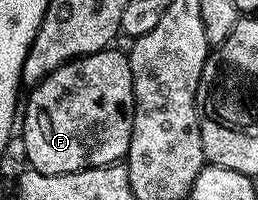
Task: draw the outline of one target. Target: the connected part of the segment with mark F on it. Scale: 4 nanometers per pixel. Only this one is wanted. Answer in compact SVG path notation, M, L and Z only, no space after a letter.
M106 49L99 53L91 53L87 57L73 59L70 63L64 63L59 69L51 72L46 79L40 79L38 83L32 84L29 100L24 100L23 114L19 119L19 134L25 146L25 163L32 170L44 175L66 175L76 171L86 171L92 167L112 167L120 164L128 156L131 145L131 129L133 128L133 106L135 105L135 93L133 92L133 78L131 77L131 65L129 56L124 50L113 51Z

